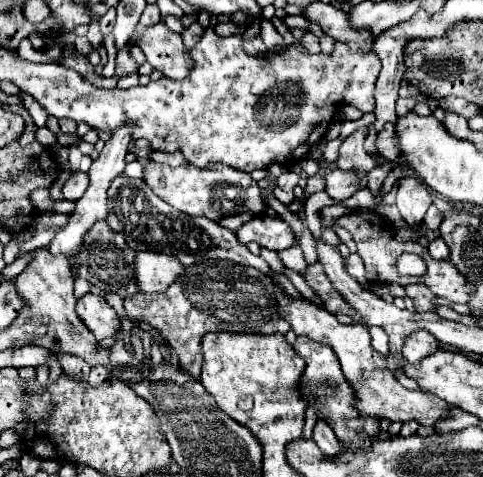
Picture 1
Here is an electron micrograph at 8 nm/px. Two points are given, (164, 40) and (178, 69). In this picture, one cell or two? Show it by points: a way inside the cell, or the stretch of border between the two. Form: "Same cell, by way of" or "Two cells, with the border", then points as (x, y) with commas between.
Same cell, by way of (178, 65)

